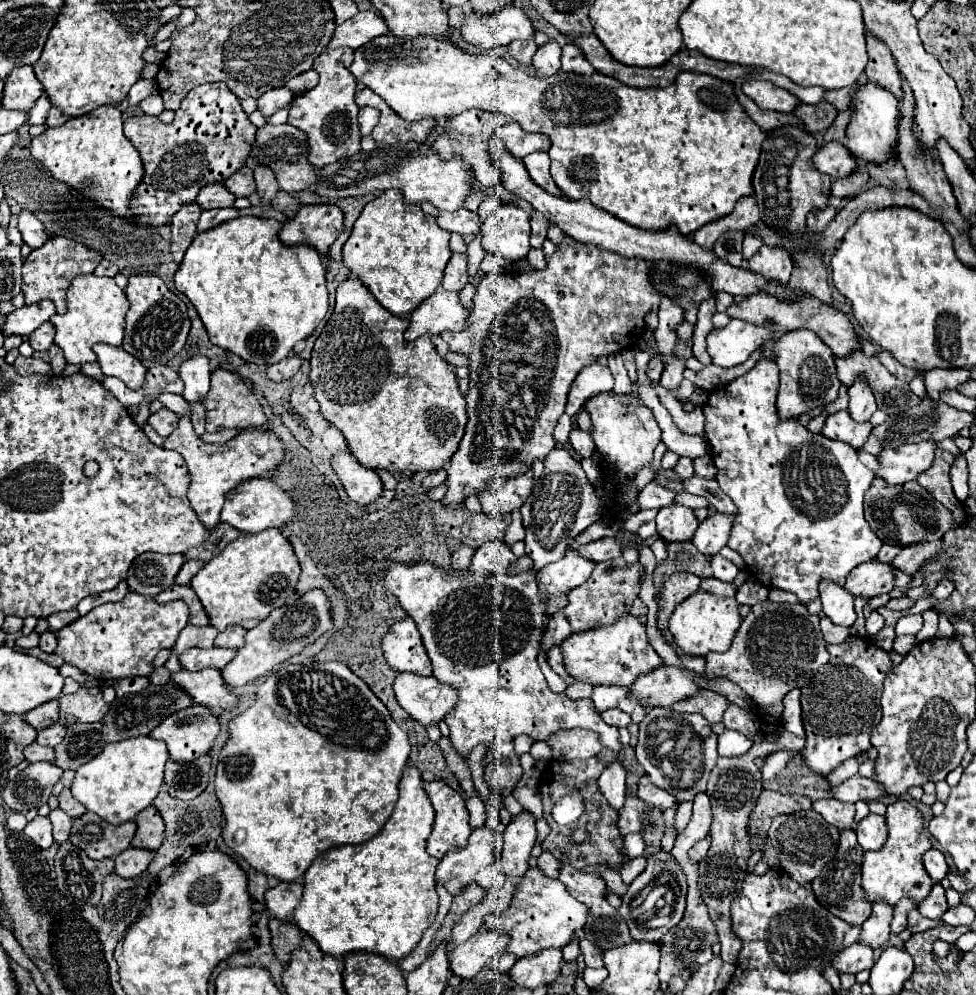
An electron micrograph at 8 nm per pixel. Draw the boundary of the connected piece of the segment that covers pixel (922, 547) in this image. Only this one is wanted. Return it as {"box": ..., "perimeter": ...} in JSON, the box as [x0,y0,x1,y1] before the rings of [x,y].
{"box":[894,539,942,576],"perimeter":[[[942,539],[933,542],[925,541],[916,545],[906,546],[906,548],[904,548],[896,558],[894,558],[894,564],[896,564],[902,572],[914,576],[914,574],[918,572],[918,568],[924,564],[924,560],[935,555],[942,546]]]}

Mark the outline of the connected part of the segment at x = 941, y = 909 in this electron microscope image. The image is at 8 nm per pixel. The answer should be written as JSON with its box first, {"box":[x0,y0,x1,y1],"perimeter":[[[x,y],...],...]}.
{"box":[918,884,948,918],"perimeter":[[[934,884],[932,886],[932,892],[918,904],[918,910],[922,916],[926,918],[942,918],[944,912],[948,910],[948,904],[946,904],[946,894],[944,894],[944,888],[940,884]]]}

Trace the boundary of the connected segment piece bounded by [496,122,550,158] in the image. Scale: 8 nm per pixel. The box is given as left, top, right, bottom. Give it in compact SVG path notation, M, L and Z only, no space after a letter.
M506 122L496 132L496 136L502 140L502 144L508 148L508 152L512 152L516 158L524 158L526 154L536 152L536 150L546 152L550 148L550 138L546 134L526 132L516 122Z

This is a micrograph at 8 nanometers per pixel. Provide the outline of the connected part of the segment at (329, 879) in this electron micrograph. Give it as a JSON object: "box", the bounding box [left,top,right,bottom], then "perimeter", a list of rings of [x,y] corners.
{"box":[296,766,440,962],"perimeter":[[[406,766],[402,778],[400,778],[400,798],[396,802],[396,808],[392,812],[392,816],[388,818],[388,822],[384,824],[384,828],[376,834],[376,838],[364,842],[364,844],[356,844],[356,846],[336,846],[332,850],[326,850],[324,854],[320,854],[314,864],[306,870],[304,874],[304,896],[302,896],[302,902],[298,904],[296,908],[296,924],[302,932],[306,932],[308,936],[312,936],[320,950],[328,956],[334,956],[334,958],[344,958],[346,954],[350,952],[370,952],[370,954],[378,954],[378,956],[384,956],[392,962],[400,962],[404,960],[406,956],[410,956],[410,952],[418,946],[418,942],[422,940],[422,934],[426,928],[432,926],[432,922],[436,920],[436,914],[438,914],[438,894],[436,894],[436,878],[434,878],[434,872],[436,872],[436,866],[440,860],[434,860],[434,856],[430,856],[426,852],[426,838],[428,834],[432,832],[432,824],[434,824],[434,808],[422,788],[422,776],[418,772],[418,768],[412,768],[412,766]]]}

